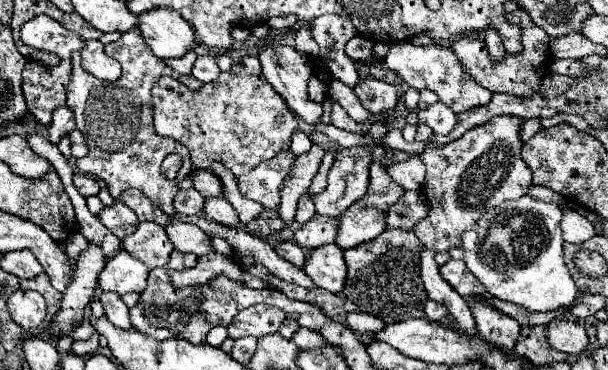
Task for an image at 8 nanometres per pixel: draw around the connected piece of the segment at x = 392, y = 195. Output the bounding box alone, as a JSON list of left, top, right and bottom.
[336,144,402,250]

